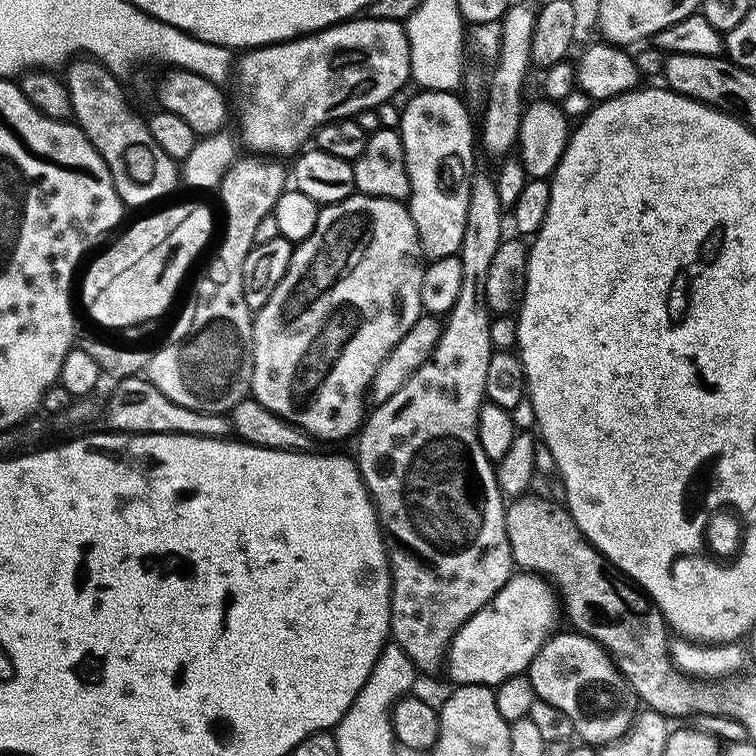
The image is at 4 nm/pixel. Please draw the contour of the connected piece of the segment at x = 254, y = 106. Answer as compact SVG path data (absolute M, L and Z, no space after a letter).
M364 14L359 18L342 20L339 24L332 24L323 28L321 32L309 32L307 36L298 36L295 40L283 40L281 44L264 44L261 48L250 48L239 57L234 68L234 80L240 83L240 136L244 139L247 151L252 154L263 154L268 158L284 158L280 156L295 157L315 137L316 129L321 128L330 120L347 120L355 118L359 112L379 109L405 83L409 83L412 75L410 66L410 46L405 25L399 20L379 20Z

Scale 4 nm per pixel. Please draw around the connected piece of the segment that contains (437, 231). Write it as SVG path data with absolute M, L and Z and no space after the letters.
M420 90L405 106L398 131L403 138L406 154L407 176L411 182L408 209L418 230L421 255L429 261L457 255L462 234L465 233L466 214L469 212L469 194L474 179L474 146L476 128L466 108L467 103L459 95L446 91Z

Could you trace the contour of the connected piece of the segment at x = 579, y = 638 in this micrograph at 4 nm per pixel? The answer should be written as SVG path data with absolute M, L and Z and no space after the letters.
M560 630L548 637L542 650L538 650L538 654L534 654L526 674L534 686L537 697L550 702L550 706L558 706L558 710L562 710L562 714L566 714L570 718L575 735L581 736L584 739L581 741L585 745L603 746L610 744L613 740L625 736L632 726L634 719L632 689L629 688L624 677L617 670L612 655L598 642L594 642L594 638L583 636L581 632L575 630L567 631Z

